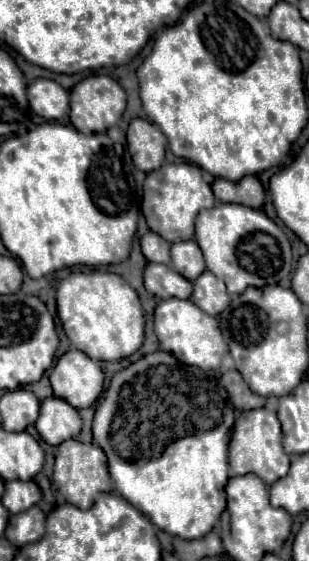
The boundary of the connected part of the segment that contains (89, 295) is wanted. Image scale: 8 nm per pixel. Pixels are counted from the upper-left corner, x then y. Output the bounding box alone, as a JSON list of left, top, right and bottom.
[57,269,145,361]

